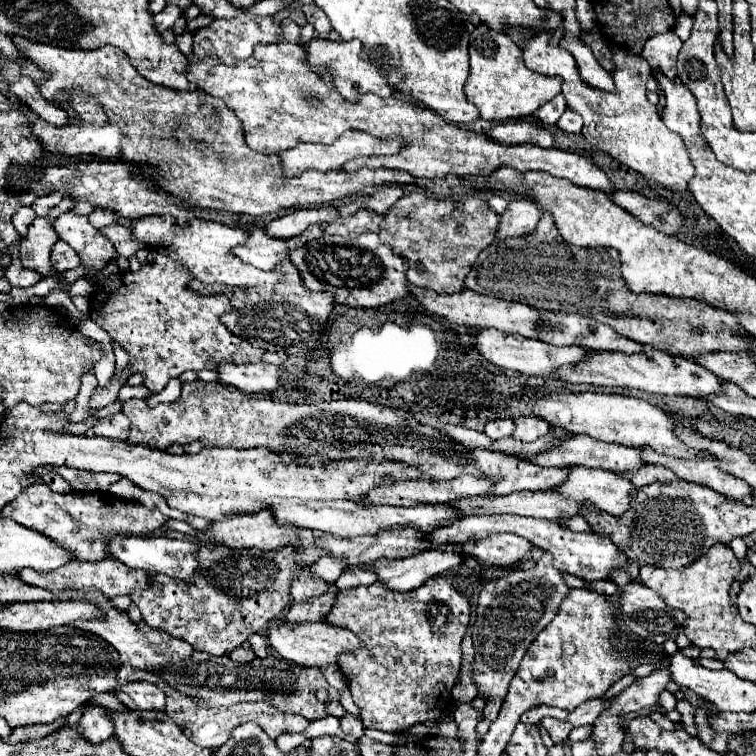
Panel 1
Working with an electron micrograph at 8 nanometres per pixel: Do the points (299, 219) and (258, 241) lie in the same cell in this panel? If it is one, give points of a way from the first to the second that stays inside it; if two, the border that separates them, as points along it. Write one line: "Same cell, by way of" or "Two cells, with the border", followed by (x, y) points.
Two cells, with the border (262, 226), (266, 234), (273, 239), (290, 239), (300, 235), (310, 226), (322, 226)

